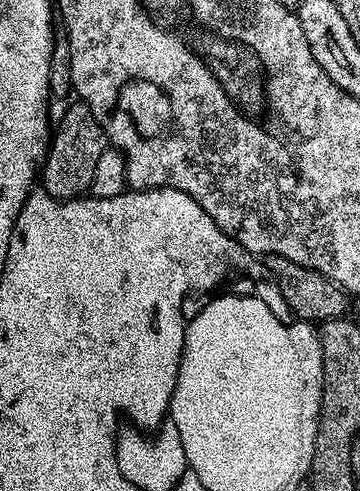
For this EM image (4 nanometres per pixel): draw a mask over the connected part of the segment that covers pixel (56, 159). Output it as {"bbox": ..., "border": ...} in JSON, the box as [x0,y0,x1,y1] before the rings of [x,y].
{"bbox":[39,103,107,201],"border":[[[76,103],[65,113],[61,126],[56,126],[51,137],[49,152],[39,169],[39,185],[47,195],[57,201],[80,198],[90,188],[99,157],[107,148],[107,138],[88,105]]]}

